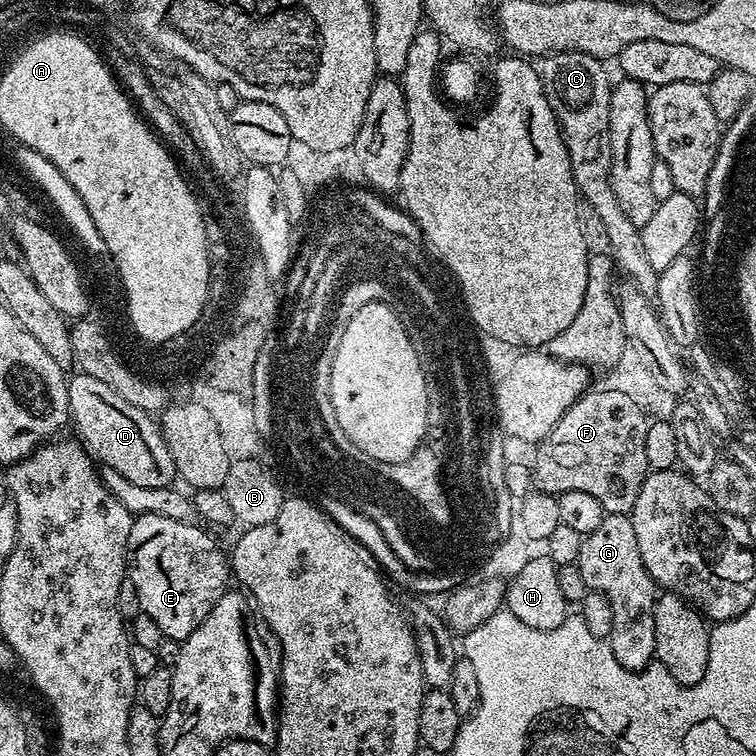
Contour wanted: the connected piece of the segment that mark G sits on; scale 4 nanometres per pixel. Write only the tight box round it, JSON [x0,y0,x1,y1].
[575,514,658,672]

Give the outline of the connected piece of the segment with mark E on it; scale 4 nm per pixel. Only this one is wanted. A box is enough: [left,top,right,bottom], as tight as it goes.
[126,514,230,642]

